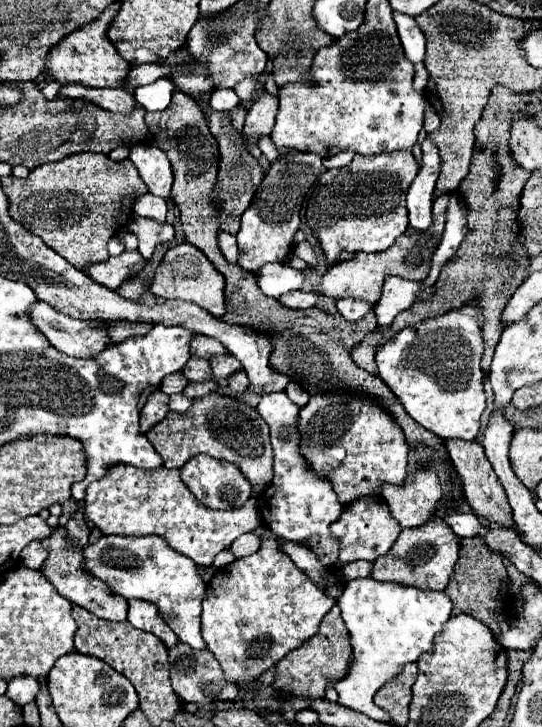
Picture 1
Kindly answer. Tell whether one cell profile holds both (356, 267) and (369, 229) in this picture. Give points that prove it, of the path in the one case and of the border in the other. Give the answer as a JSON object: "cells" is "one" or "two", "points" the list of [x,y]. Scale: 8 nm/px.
{"cells":"two","points":[[353,256],[360,253],[381,253],[382,251],[387,251],[396,242],[396,239],[400,238],[400,235],[407,232]]}

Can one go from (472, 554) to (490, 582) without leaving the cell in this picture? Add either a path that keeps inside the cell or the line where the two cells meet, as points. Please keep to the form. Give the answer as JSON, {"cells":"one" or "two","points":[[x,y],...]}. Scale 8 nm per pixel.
{"cells":"one","points":[[472,571]]}

